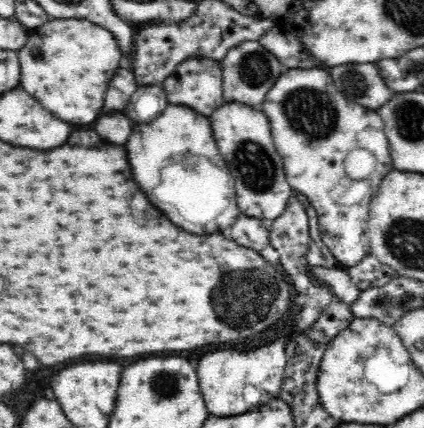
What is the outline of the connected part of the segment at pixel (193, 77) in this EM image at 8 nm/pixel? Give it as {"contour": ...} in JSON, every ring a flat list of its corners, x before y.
{"contour":[[191,58,177,65,174,72,161,85,167,94,168,103,187,105,201,115,211,115,225,102,222,83,223,72,220,61,211,58]]}

